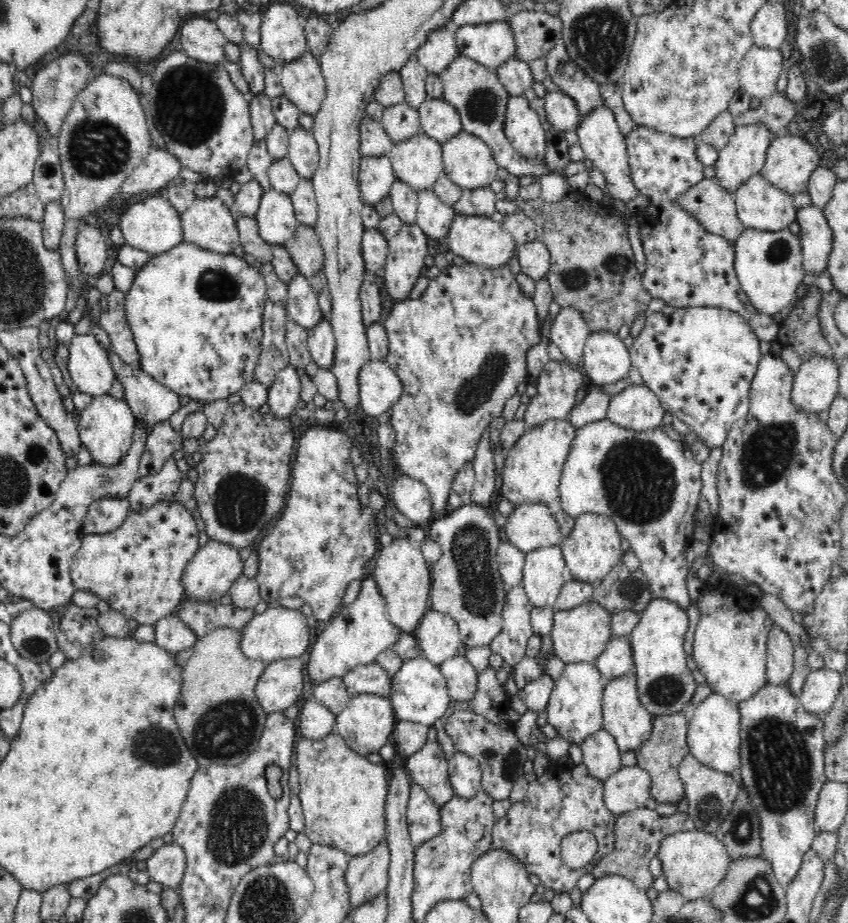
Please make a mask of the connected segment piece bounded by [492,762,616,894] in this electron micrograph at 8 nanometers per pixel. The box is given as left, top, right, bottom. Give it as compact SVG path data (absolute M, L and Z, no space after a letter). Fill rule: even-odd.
M552 762L536 780L529 782L528 792L522 802L514 802L505 816L492 828L492 848L504 849L524 863L530 874L540 878L540 884L556 894L568 892L577 885L584 874L591 873L594 865L614 850L616 815L611 813L603 800L603 781L592 777L588 769L579 765L564 765ZM587 830L598 841L594 858L578 870L564 864L560 843L571 832Z

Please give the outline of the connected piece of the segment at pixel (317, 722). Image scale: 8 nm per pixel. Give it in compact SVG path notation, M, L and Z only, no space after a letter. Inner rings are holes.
M313 696L308 697L297 716L297 734L320 740L334 731L336 715Z

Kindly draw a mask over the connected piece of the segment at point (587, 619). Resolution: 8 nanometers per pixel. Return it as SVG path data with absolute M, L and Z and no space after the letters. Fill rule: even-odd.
M594 600L578 605L572 610L554 612L554 624L550 630L554 642L554 656L564 661L566 665L576 662L594 664L604 653L607 642L612 637L612 614Z

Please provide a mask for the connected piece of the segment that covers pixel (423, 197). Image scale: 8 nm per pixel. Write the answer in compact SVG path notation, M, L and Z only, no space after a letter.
M433 189L418 193L415 222L429 239L446 238L452 219L455 217L453 207L442 202Z

